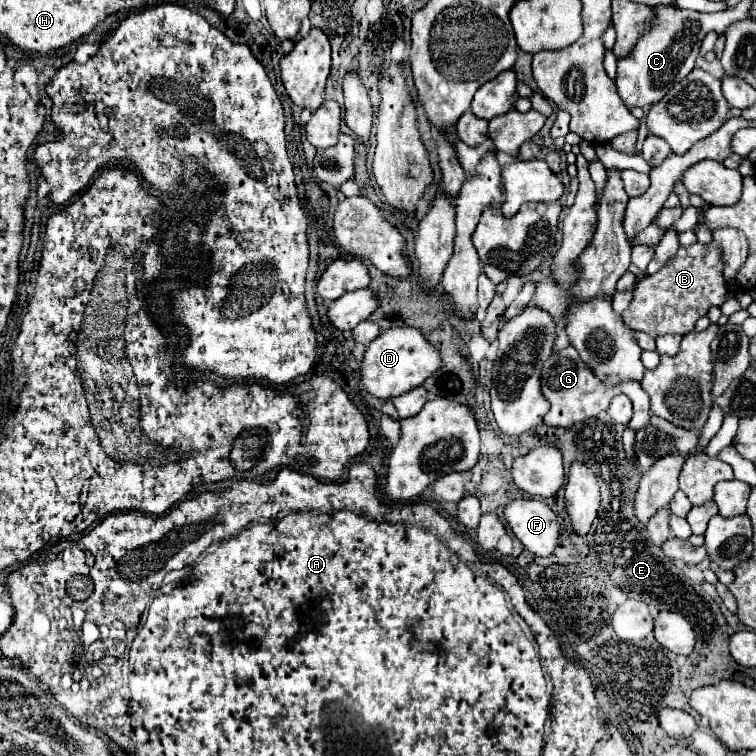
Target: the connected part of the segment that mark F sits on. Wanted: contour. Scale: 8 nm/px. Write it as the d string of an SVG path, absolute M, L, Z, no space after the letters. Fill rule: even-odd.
M511 500L505 510L505 520L521 544L537 554L549 556L559 546L559 522L557 514L541 500Z

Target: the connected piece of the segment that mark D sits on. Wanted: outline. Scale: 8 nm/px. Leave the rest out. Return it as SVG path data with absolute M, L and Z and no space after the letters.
M391 328L379 334L367 346L361 362L361 384L371 396L389 400L421 386L423 380L429 378L439 366L441 358L437 350L423 338L417 328Z

